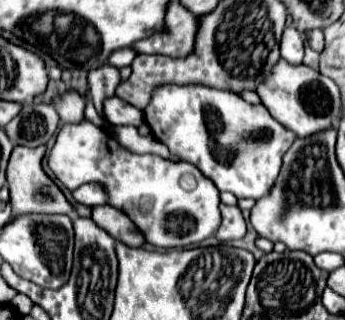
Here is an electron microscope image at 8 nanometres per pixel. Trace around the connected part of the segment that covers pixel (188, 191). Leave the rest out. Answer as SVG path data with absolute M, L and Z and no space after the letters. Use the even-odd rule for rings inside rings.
M81 121L77 125L63 125L63 129L57 135L57 141L49 153L49 167L53 175L71 191L75 191L83 183L97 181L107 187L109 193L109 205L115 205L117 209L125 211L129 217L133 217L135 225L145 235L147 243L155 247L189 247L193 243L199 243L211 235L215 235L219 223L221 223L221 199L219 189L205 177L193 163L187 161L169 161L159 155L135 155L121 145L117 145L113 139L105 137L105 131L89 121Z

